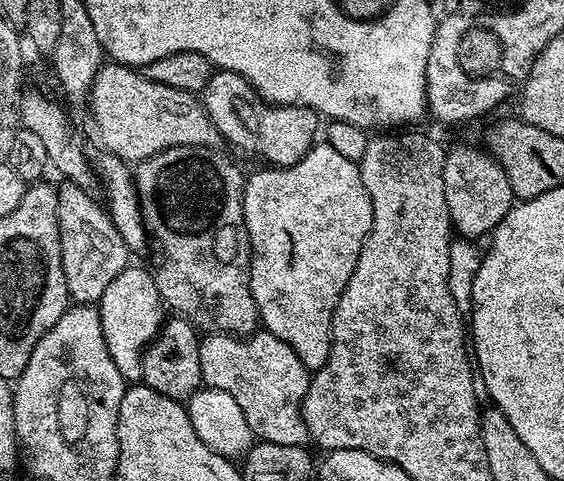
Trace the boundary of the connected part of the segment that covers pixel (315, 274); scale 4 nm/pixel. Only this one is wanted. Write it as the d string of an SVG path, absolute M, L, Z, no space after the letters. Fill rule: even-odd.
M316 143L313 144L312 148L308 150L308 154L302 157L298 163L293 165L285 165L283 167L260 167L257 173L249 172L244 182L244 222L248 228L248 242L252 245L252 266L250 267L250 291L254 295L254 303L258 307L260 312L260 325L265 330L274 335L278 335L278 339L282 339L282 343L286 343L294 351L294 355L298 355L298 359L302 359L302 363L310 371L320 369L328 362L328 356L330 355L330 343L332 342L332 316L334 311L338 307L338 299L342 295L342 291L346 291L346 287L350 283L350 275L354 275L354 267L358 263L358 255L362 251L362 243L366 239L366 235L370 231L372 226L372 200L370 195L366 195L366 187L362 187L362 175L360 174L360 166L357 162L346 159L341 155L339 151L334 151L334 147L330 147L327 143Z

